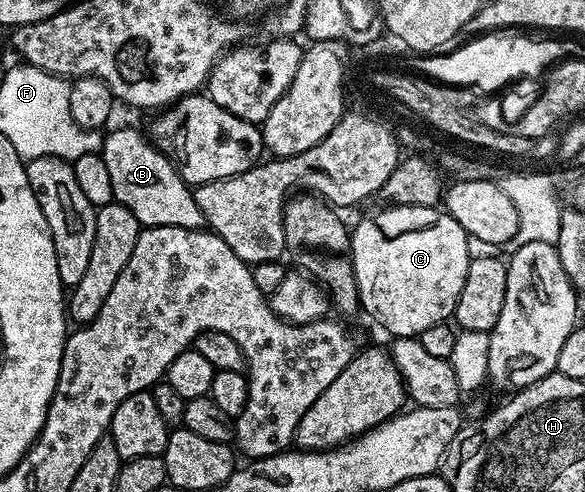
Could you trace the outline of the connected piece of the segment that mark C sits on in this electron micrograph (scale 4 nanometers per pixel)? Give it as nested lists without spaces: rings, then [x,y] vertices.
[[[393,206],[360,220],[351,230],[351,263],[359,289],[362,313],[380,322],[395,338],[414,338],[433,324],[447,322],[454,315],[461,284],[473,251],[467,247],[469,235],[446,209],[434,206]]]

